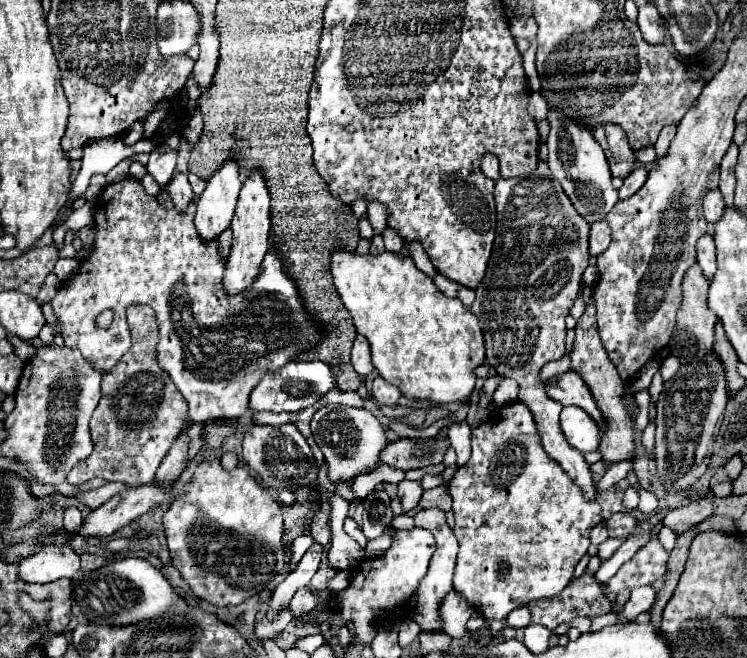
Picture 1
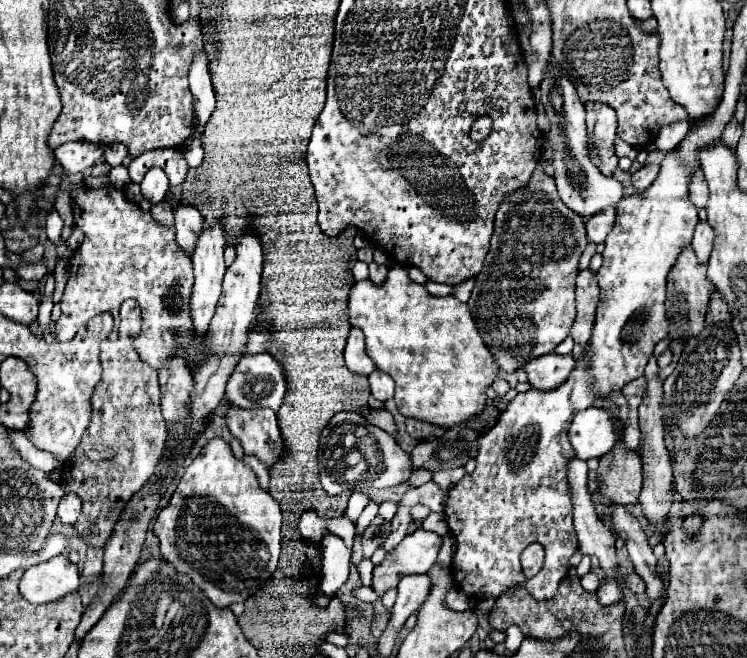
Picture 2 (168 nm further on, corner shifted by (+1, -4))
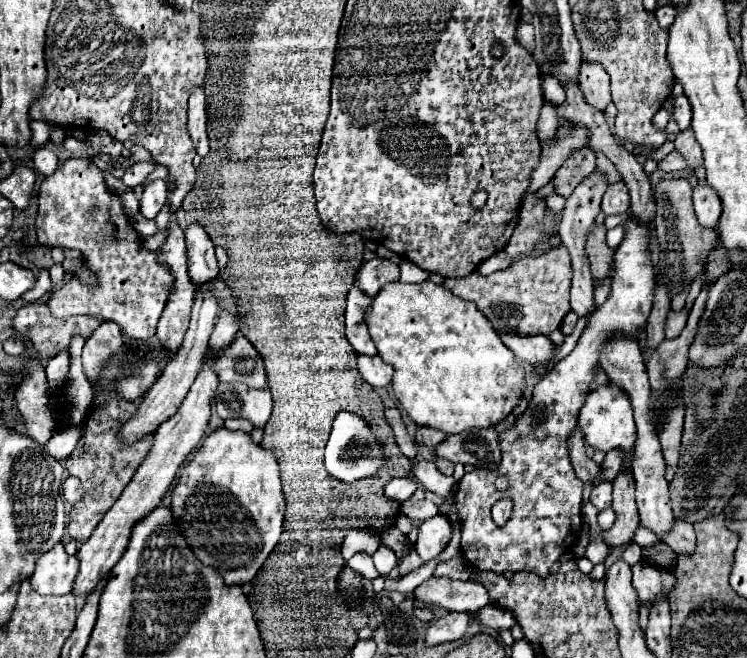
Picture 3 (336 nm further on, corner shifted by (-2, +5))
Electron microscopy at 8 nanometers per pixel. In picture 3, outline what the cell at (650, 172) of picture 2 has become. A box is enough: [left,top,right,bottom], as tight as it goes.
[659,151,687,173]

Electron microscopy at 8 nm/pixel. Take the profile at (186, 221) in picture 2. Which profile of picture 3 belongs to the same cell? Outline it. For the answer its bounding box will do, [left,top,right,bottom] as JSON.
[185,223,219,285]

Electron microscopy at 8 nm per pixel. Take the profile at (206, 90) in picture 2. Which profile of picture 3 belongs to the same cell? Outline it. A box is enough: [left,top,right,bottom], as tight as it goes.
[187,87,209,157]

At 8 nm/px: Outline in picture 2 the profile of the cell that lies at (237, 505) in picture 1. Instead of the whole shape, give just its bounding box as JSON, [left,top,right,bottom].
[154,438,282,608]

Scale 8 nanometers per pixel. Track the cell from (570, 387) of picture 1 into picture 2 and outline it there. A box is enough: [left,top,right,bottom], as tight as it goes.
[524,354,576,392]

